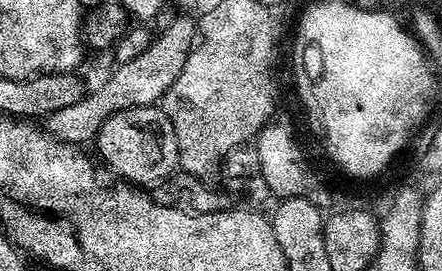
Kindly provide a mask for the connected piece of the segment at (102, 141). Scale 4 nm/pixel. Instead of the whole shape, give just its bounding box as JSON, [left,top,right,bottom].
[96,105,179,188]

